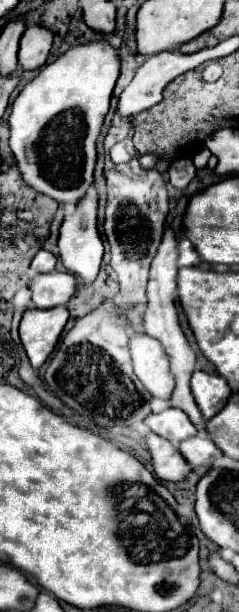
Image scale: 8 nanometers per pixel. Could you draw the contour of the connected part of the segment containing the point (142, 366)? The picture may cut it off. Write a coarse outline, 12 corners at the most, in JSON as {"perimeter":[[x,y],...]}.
{"perimeter":[[145,331],[129,335],[135,375],[153,397],[175,387],[169,361]]}

